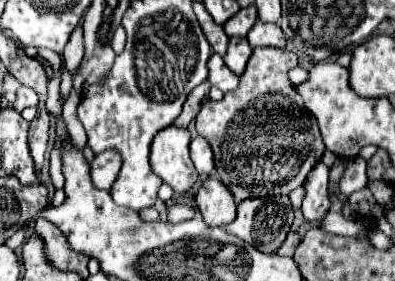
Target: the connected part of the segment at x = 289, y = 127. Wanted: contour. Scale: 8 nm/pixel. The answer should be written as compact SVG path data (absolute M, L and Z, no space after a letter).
M264 47L256 49L240 77L238 89L224 95L222 101L206 101L196 117L196 131L206 137L214 151L214 161L222 183L230 189L236 203L248 197L288 195L292 189L304 185L312 167L322 159L324 147L314 115L304 107L294 85L288 81L288 69L298 65L298 57L292 51Z

